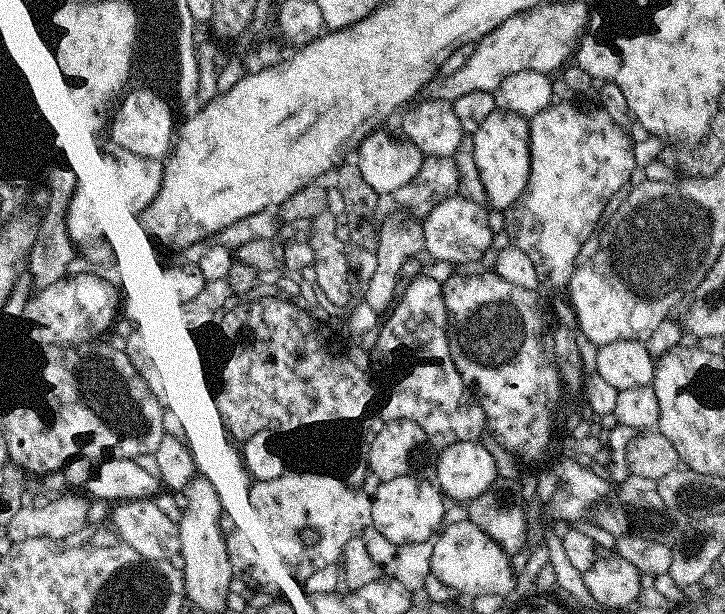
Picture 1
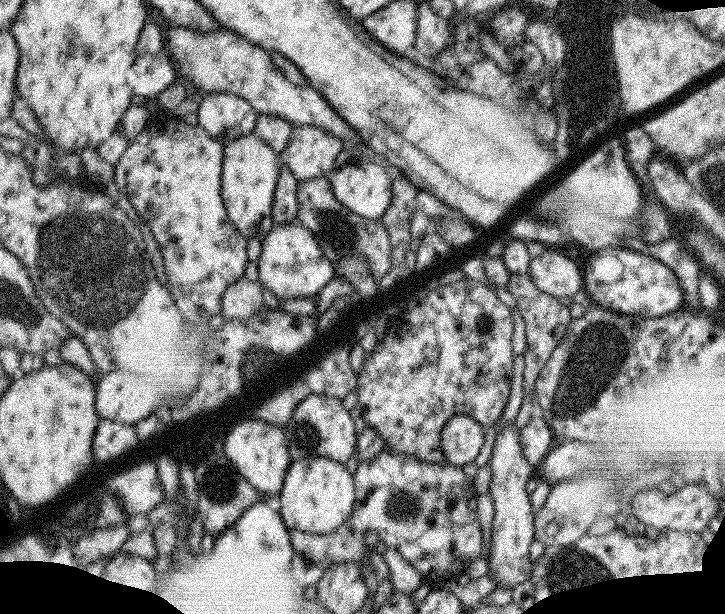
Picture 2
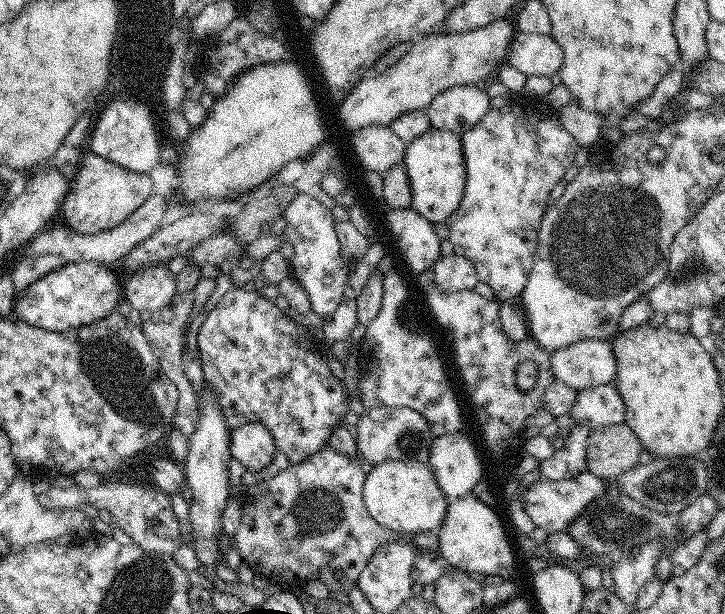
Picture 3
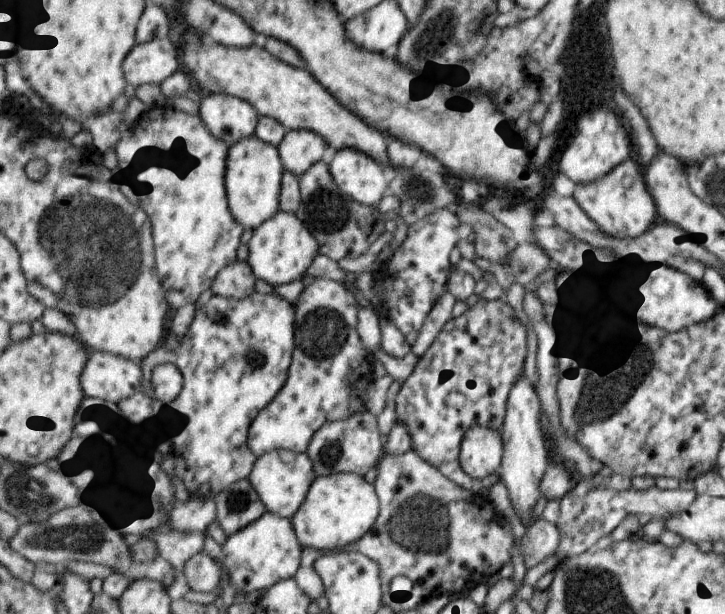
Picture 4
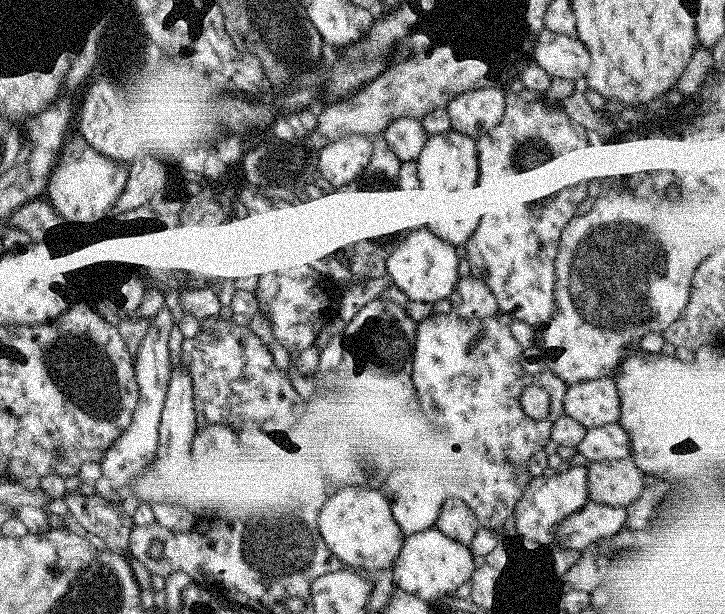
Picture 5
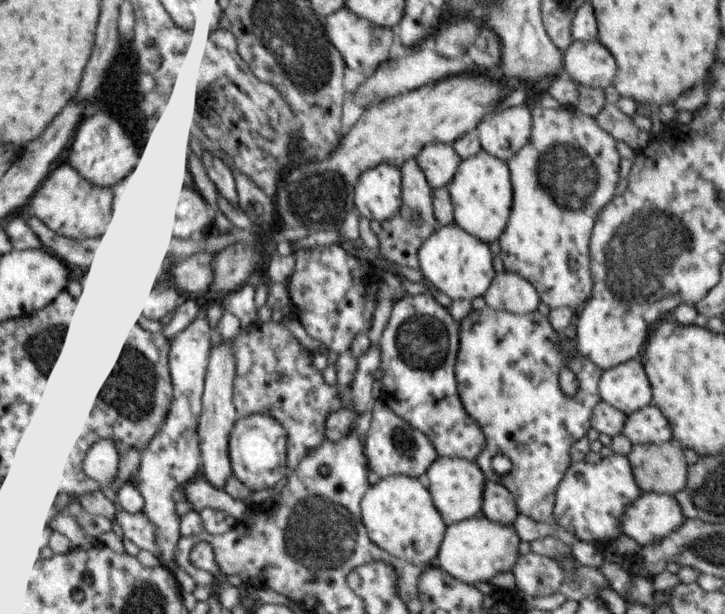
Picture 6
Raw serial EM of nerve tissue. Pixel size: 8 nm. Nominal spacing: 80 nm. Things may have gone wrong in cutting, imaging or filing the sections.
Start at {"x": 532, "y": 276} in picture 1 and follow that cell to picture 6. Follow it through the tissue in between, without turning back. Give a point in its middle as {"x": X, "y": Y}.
{"x": 509, "y": 293}

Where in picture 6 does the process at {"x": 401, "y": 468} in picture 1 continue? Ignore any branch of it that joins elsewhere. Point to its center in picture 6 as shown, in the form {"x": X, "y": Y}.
{"x": 393, "y": 448}

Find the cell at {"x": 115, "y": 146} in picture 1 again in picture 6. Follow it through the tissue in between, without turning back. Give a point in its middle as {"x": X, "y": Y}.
{"x": 67, "y": 204}

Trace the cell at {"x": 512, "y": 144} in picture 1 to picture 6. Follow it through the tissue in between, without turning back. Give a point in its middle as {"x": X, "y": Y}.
{"x": 481, "y": 194}

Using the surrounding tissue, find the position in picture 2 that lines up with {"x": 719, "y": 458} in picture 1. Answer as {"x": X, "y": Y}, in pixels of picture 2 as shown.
{"x": 36, "y": 491}

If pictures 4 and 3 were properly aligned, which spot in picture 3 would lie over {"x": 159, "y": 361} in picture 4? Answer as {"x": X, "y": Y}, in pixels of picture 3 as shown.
{"x": 532, "y": 354}

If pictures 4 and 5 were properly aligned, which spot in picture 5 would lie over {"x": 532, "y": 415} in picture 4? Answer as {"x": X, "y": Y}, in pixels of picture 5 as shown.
{"x": 171, "y": 421}

